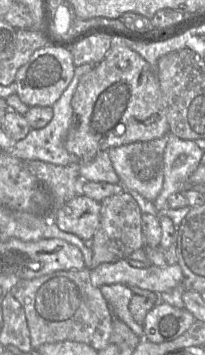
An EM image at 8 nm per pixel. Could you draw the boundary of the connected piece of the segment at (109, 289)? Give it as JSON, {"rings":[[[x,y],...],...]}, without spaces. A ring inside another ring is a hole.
{"rings":[[[124,284],[103,285],[101,293],[115,317],[123,321],[137,336],[144,339],[143,325],[137,323],[129,310],[129,303],[134,295],[131,288]]]}

